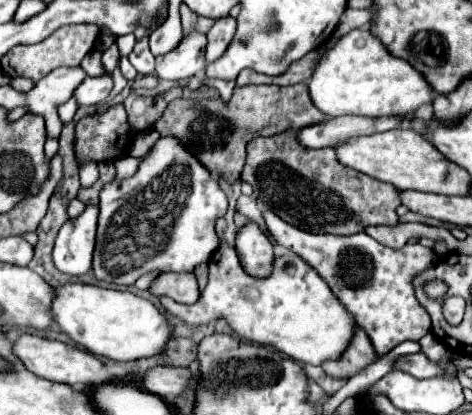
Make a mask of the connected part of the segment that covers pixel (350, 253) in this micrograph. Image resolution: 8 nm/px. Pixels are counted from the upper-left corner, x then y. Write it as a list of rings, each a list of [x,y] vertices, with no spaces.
[[[270,210],[264,212],[264,220],[270,236],[278,244],[304,258],[328,282],[338,300],[352,312],[358,326],[366,330],[378,356],[388,354],[404,340],[420,340],[430,332],[430,316],[418,304],[412,288],[412,278],[434,266],[436,256],[430,248],[424,248],[422,244],[406,244],[400,250],[392,250],[378,244],[366,232],[358,232],[354,236],[310,234],[286,224]]]

